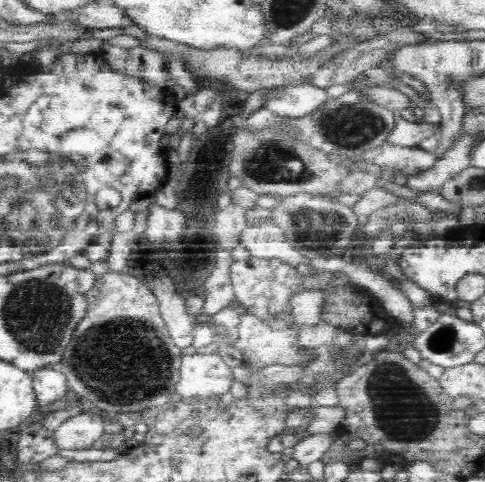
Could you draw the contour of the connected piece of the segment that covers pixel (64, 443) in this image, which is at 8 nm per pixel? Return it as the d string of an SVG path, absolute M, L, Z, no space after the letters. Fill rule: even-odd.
M87 410L62 422L51 435L59 450L84 450L92 448L96 440L105 438L104 417Z

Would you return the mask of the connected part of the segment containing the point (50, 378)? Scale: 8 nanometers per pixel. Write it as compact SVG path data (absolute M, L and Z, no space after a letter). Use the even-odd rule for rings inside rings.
M44 369L33 379L33 392L38 409L43 409L44 406L52 407L62 398L66 398L68 391L70 388L66 377L59 370Z

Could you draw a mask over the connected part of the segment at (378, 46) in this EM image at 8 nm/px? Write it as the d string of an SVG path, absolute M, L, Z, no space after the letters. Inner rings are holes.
M400 26L395 31L385 35L374 36L370 40L356 42L348 54L344 54L336 64L320 70L311 78L311 83L318 88L326 89L333 84L343 84L354 81L358 75L368 70L381 69L384 61L392 52L400 52L404 47L414 44L416 40L425 38L422 33L416 33L409 27Z

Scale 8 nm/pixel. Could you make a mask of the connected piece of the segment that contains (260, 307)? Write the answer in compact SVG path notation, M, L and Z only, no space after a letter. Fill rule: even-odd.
M250 255L246 260L233 260L229 274L235 297L241 302L243 311L274 326L291 323L293 308L290 308L290 300L308 289L300 280L301 274L296 271L296 267L274 258Z

